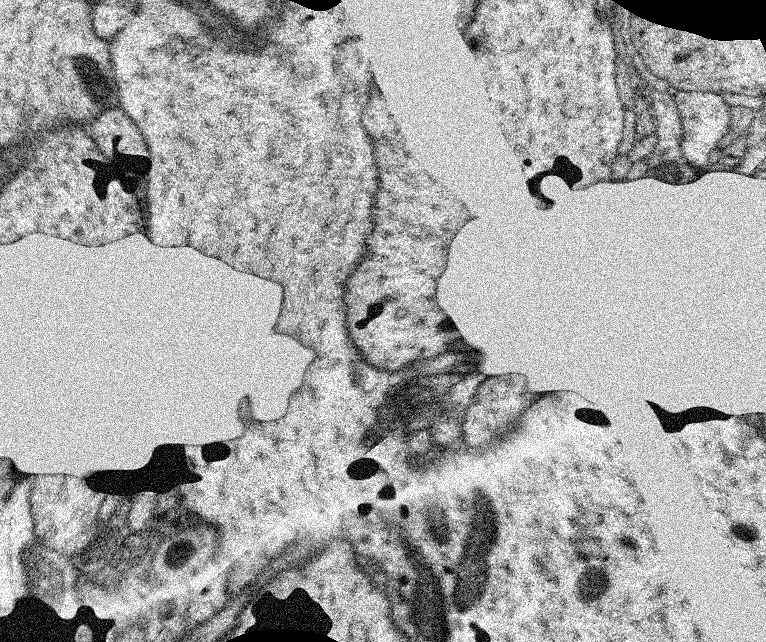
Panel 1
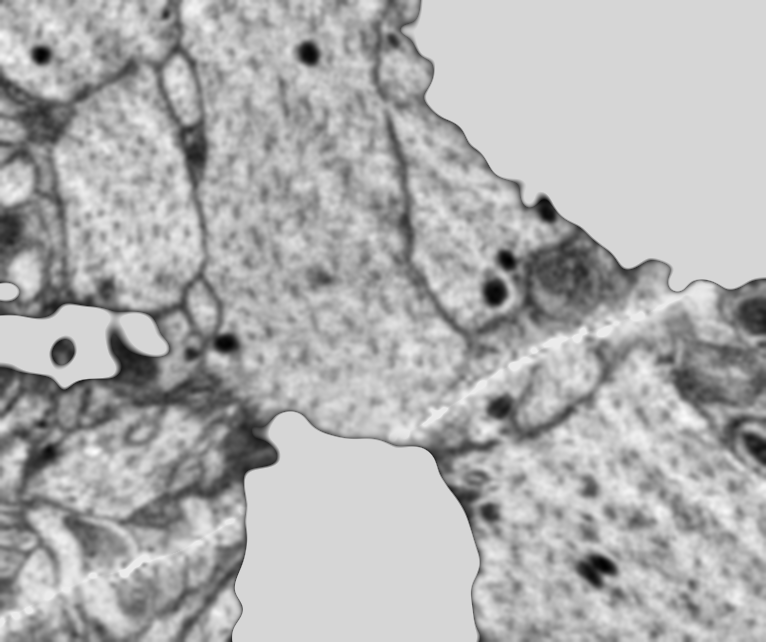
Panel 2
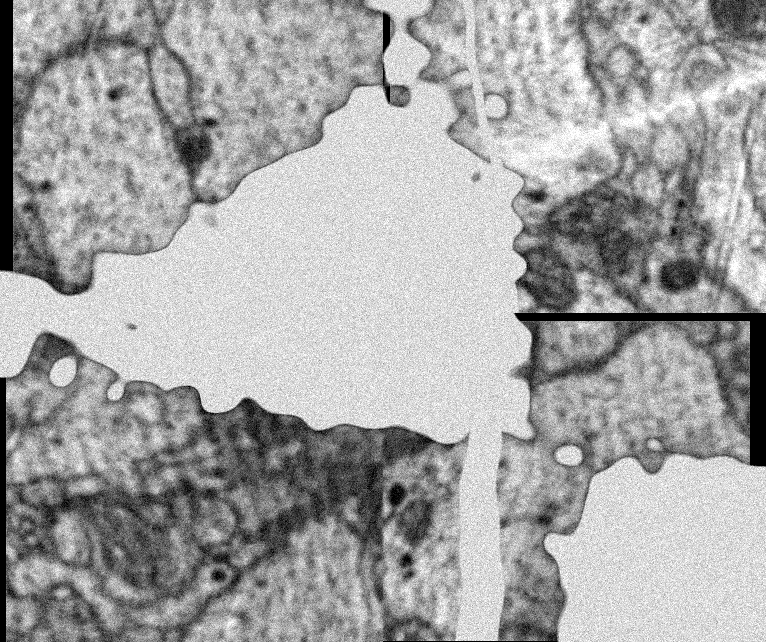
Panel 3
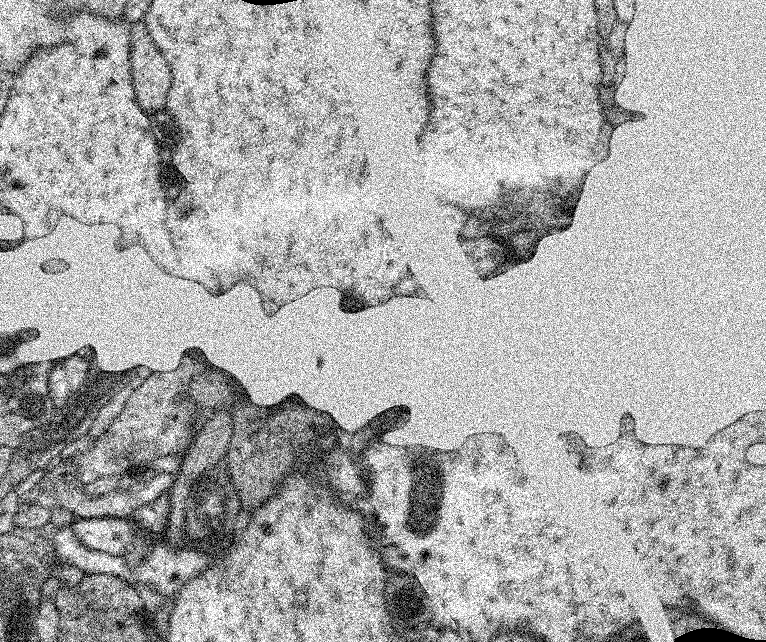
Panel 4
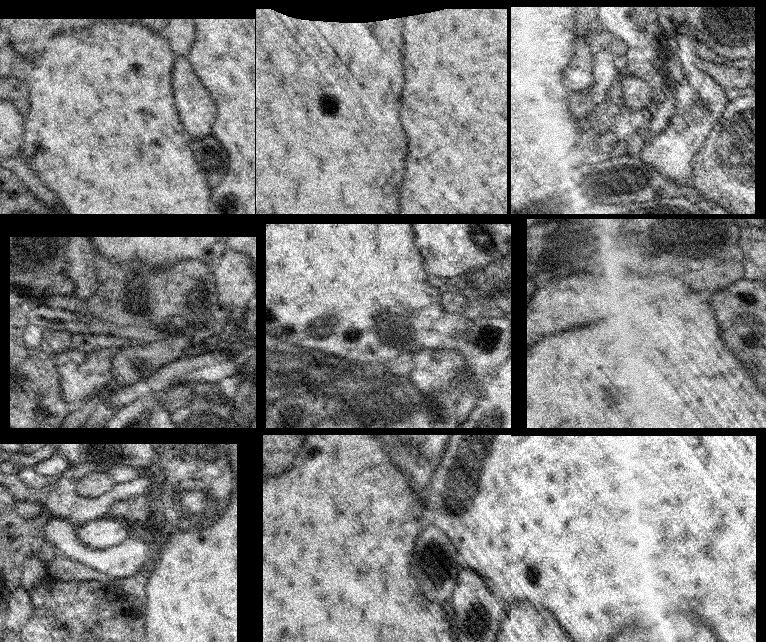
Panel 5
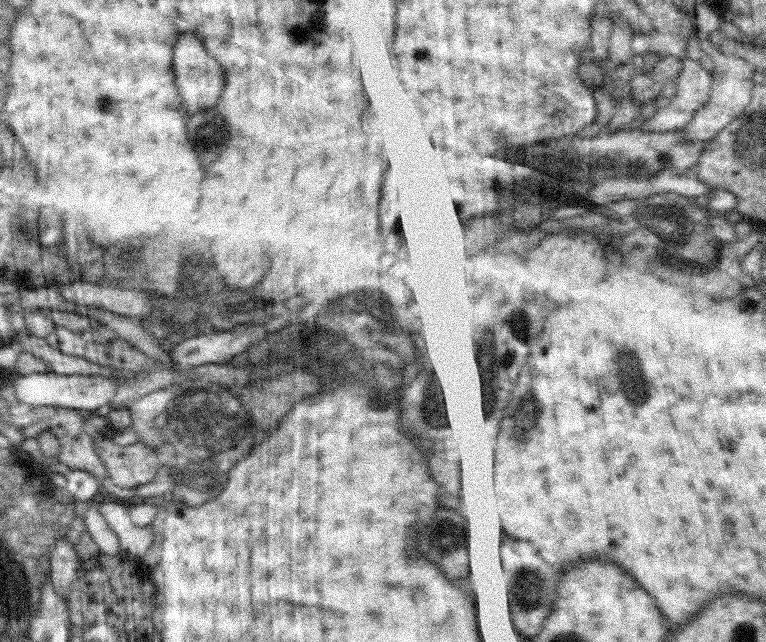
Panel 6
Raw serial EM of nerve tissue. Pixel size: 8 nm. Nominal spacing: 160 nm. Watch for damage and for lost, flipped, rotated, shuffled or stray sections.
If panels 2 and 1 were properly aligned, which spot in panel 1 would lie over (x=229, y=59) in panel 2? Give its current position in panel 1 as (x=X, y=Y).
(x=177, y=107)

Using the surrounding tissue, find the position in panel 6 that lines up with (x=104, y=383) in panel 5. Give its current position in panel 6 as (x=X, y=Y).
(x=101, y=376)

